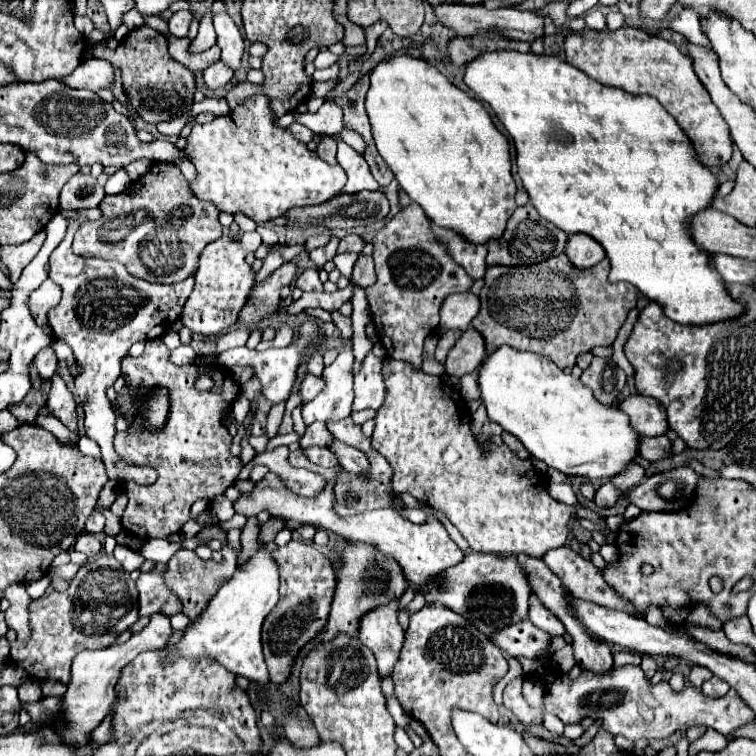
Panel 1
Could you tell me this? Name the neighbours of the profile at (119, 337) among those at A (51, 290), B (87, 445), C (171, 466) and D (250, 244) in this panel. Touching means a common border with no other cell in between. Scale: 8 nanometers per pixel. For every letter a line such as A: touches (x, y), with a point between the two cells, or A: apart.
A: touches (53, 306)
B: touches (96, 441)
C: touches (135, 464)
D: touches (187, 297)

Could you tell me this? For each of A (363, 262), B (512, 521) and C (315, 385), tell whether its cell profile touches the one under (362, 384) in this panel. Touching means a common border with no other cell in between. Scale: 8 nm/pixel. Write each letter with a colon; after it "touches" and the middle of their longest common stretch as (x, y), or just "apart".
A: apart
B: touches (384, 385)
C: apart

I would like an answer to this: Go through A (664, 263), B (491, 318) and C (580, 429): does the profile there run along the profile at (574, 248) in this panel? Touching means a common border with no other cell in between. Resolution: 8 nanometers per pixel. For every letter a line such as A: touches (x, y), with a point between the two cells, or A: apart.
A: touches (591, 238)
B: touches (580, 268)
C: apart

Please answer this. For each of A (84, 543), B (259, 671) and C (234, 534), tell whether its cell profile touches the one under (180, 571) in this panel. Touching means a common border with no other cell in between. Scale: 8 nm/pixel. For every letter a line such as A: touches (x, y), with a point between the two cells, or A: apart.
A: apart
B: touches (210, 600)
C: touches (229, 546)

